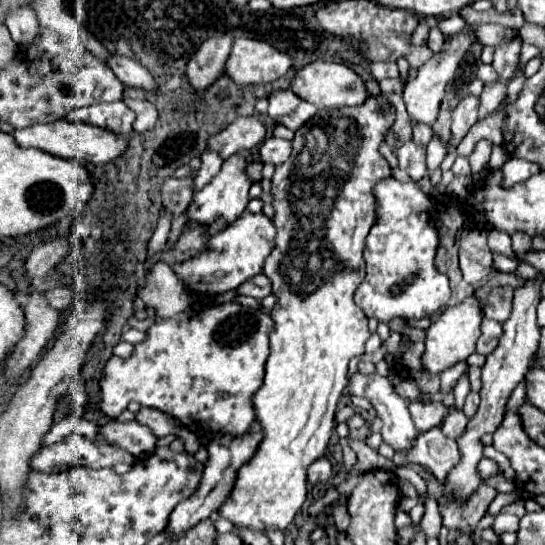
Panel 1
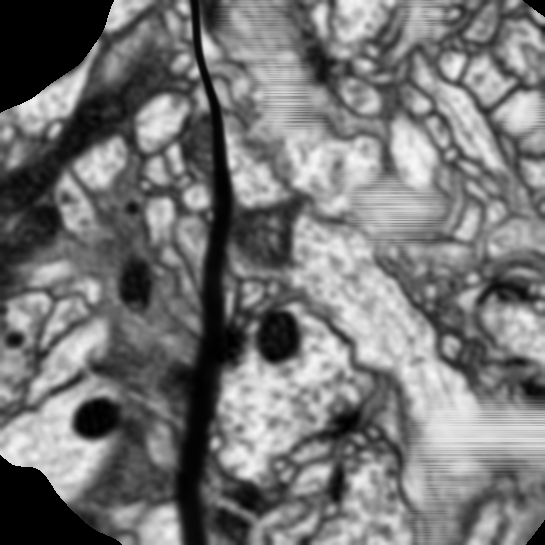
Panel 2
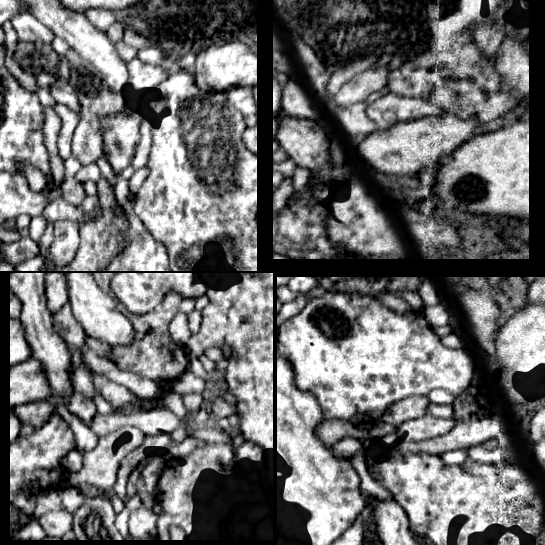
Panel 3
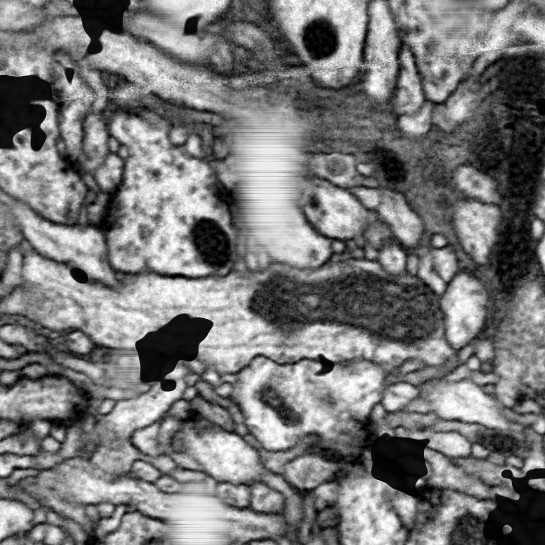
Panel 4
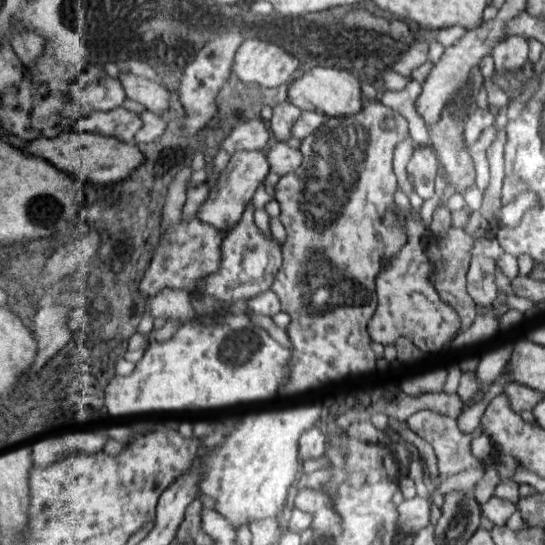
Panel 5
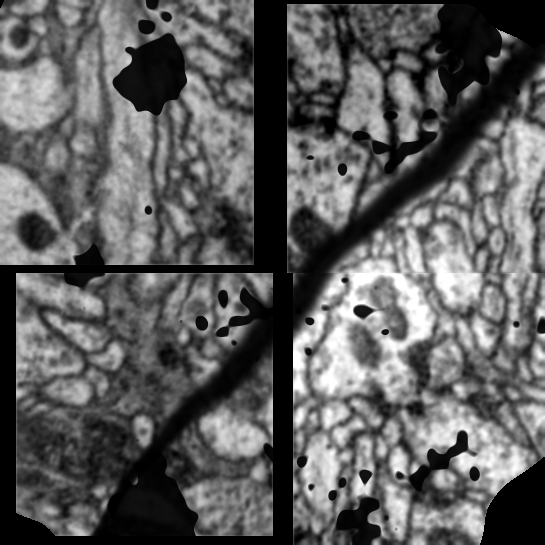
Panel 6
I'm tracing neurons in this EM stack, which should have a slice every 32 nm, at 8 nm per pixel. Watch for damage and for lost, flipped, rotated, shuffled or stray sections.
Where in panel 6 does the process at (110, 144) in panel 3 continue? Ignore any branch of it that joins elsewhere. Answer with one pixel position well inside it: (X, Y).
(334, 412)

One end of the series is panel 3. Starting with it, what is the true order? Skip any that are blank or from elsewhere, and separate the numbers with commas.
3, 5, 2, 1, 4, 6

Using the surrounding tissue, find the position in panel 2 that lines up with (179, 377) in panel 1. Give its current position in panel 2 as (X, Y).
(286, 410)

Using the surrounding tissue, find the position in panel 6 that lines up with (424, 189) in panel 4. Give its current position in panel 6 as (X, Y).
(174, 391)

